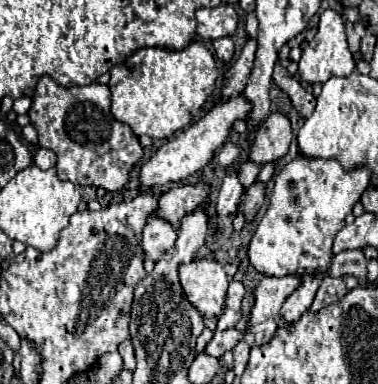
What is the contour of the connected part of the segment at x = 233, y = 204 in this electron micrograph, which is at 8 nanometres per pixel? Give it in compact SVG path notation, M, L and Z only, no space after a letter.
M230 173L226 175L222 187L220 187L220 193L218 193L218 205L216 205L216 213L220 215L230 215L238 209L238 203L240 203L240 197L244 193L244 187L240 185L236 173Z

